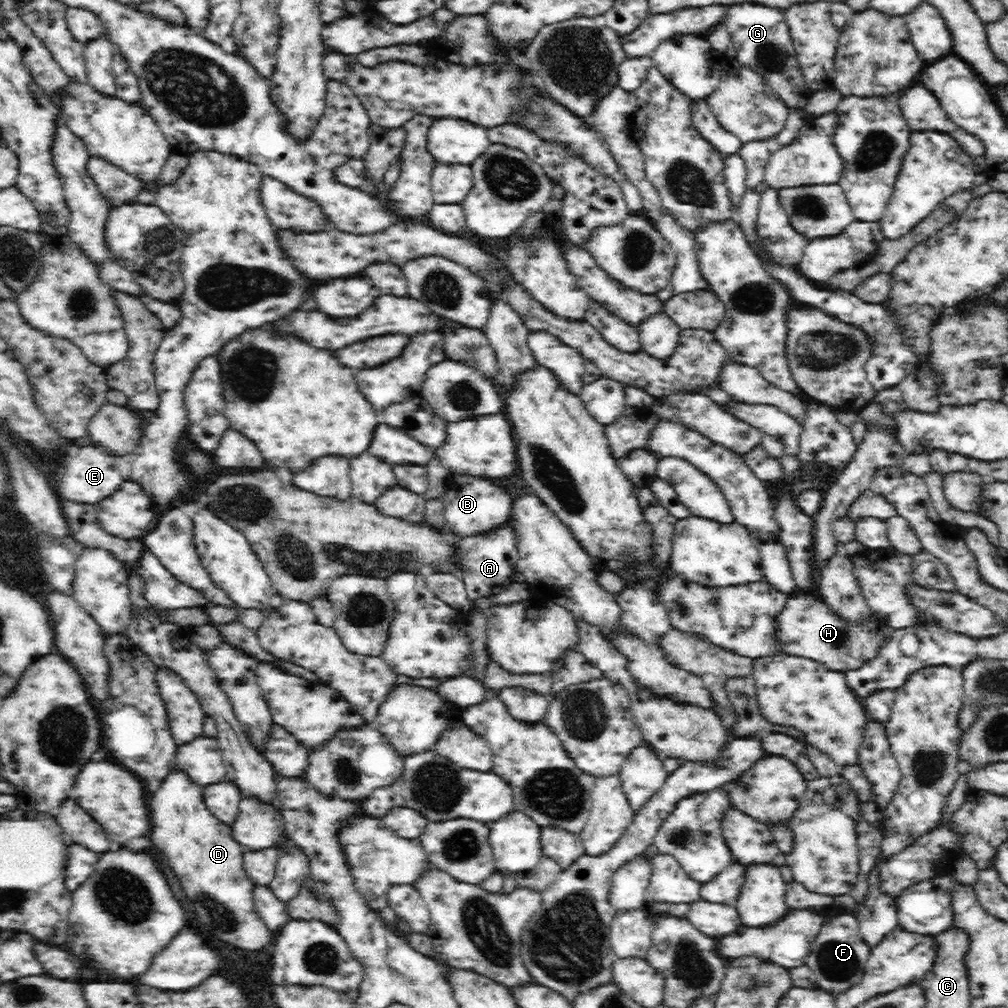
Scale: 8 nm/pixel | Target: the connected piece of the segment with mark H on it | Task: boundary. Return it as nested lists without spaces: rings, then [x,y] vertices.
[[[798,593],[785,603],[778,620],[778,639],[784,644],[783,652],[824,663],[826,668],[836,672],[858,670],[878,658],[880,650],[895,631],[884,616],[872,610],[860,620],[846,619],[818,593]]]

